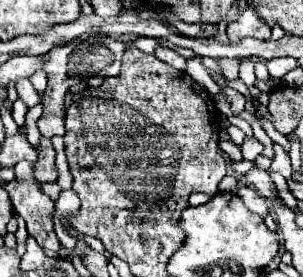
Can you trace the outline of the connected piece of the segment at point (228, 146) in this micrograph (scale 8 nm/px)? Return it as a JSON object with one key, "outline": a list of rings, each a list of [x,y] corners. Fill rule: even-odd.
{"outline":[[[223,139],[223,141],[219,143],[219,147],[221,147],[231,159],[235,159],[235,161],[243,159],[243,157],[241,157],[241,149],[239,149],[239,145],[235,145],[231,139]]]}

